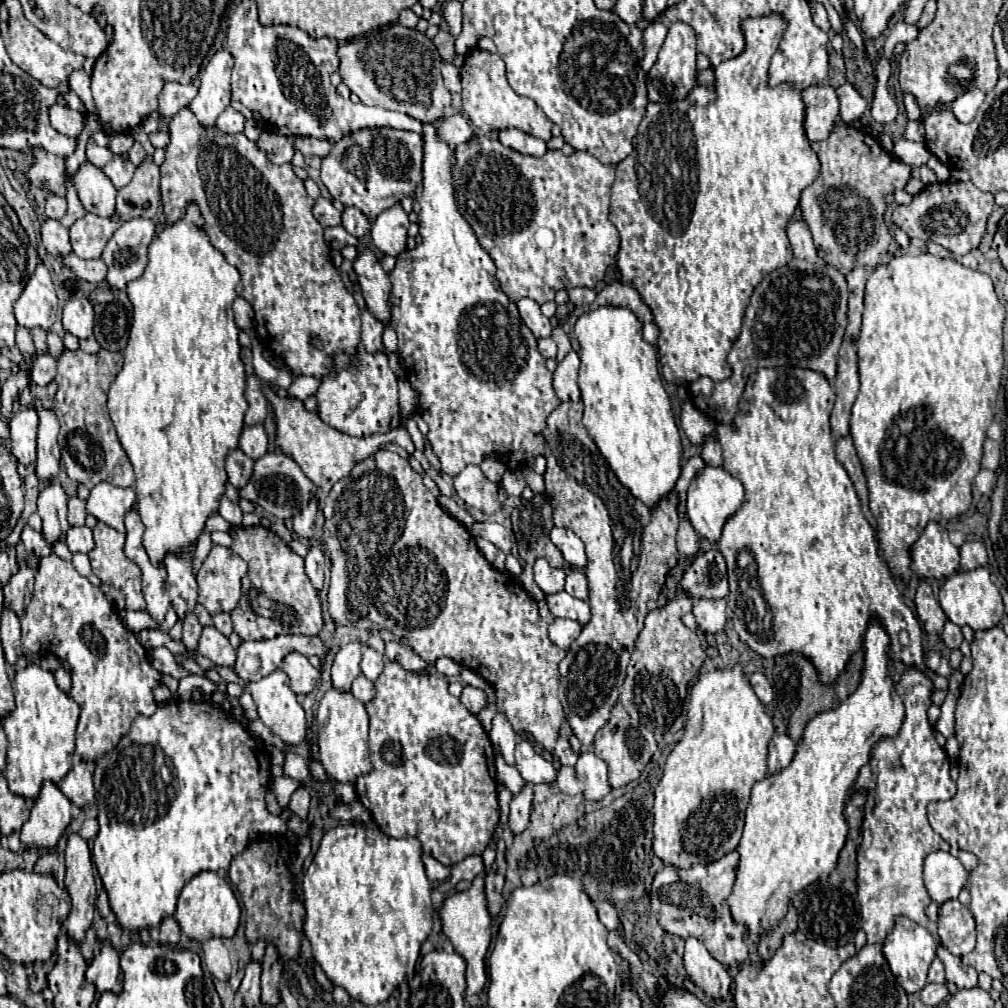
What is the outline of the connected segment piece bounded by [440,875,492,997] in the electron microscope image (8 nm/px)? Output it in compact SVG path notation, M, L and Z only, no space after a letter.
M478 875L472 881L472 887L468 891L462 893L454 893L450 895L444 905L442 905L442 931L446 933L446 937L452 941L456 953L460 953L466 959L466 981L468 981L468 989L466 989L466 997L472 995L480 995L488 977L486 977L486 953L488 953L488 945L490 945L490 915L486 909L486 897L484 897L484 875Z

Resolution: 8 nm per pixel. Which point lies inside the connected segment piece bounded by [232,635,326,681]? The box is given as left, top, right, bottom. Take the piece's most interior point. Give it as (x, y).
(254, 658)

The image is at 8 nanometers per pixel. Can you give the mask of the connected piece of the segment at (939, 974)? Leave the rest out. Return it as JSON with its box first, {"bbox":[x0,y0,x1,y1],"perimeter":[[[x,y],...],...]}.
{"bbox":[928,957,946,983],"perimeter":[[[936,957],[936,959],[932,961],[932,965],[930,965],[928,983],[946,983],[946,977],[944,977],[944,967],[942,967],[942,963],[938,963],[938,957]]]}

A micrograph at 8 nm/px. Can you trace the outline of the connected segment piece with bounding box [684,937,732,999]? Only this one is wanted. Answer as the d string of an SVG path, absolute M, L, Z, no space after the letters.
M686 939L684 949L684 967L690 979L704 989L706 995L714 999L726 999L730 995L730 977L728 971L708 953L700 939Z

